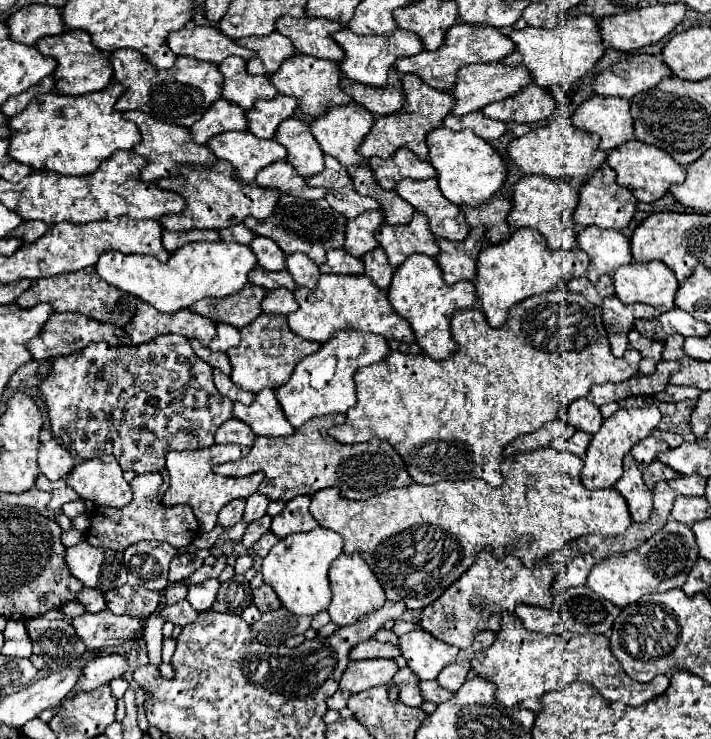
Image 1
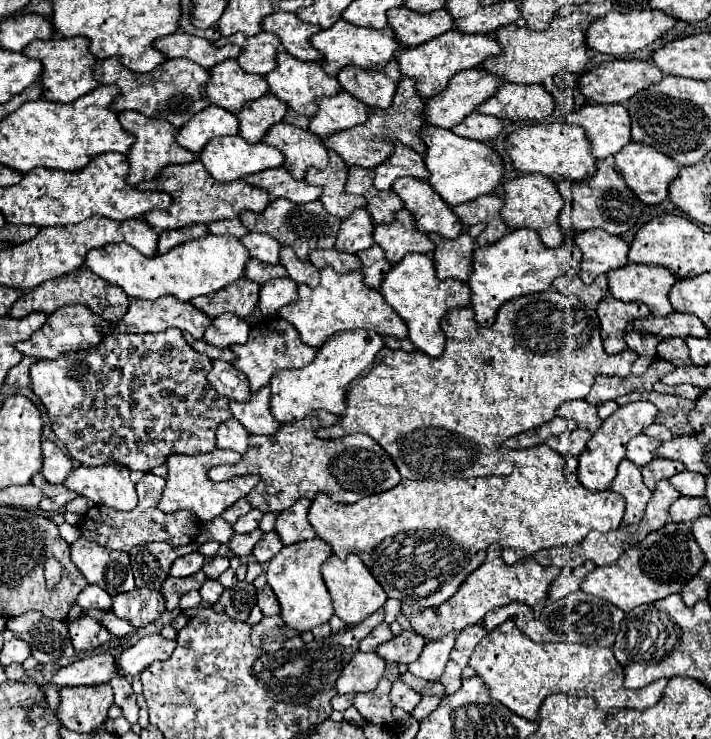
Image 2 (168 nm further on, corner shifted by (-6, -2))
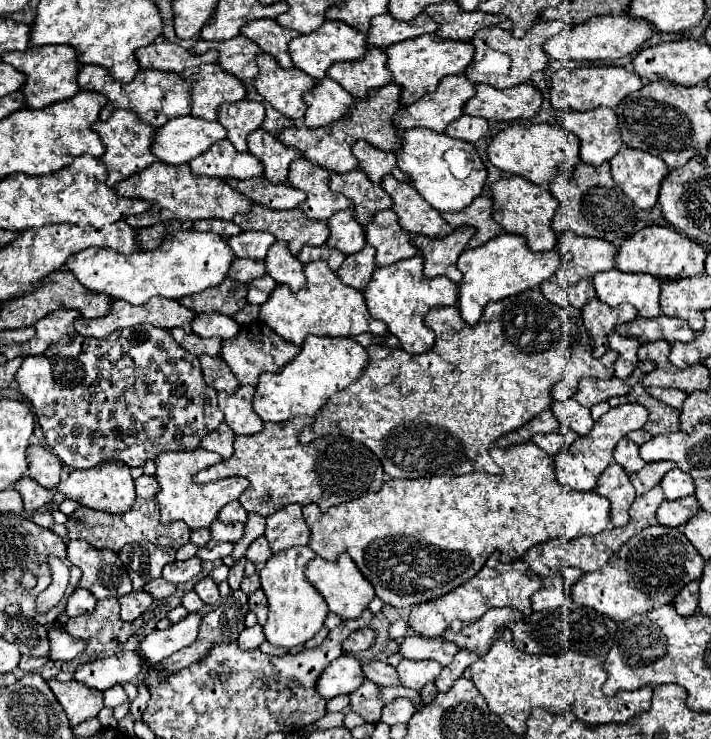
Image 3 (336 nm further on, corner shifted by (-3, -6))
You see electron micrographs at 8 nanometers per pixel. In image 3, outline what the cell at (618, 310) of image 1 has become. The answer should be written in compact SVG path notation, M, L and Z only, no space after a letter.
M597 298L587 302L581 308L581 318L583 318L587 332L593 338L593 352L591 354L595 358L601 358L601 354L605 354L609 350L607 336L613 332L613 328L621 322L633 320L635 316L637 316L637 312L629 304L621 304L621 306L613 308Z

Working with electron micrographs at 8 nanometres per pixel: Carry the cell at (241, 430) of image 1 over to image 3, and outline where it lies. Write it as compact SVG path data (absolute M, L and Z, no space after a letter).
M223 422L223 424L219 424L219 428L215 428L213 432L205 434L205 438L201 438L199 446L209 450L209 452L215 452L223 460L227 460L233 454L233 438L235 438L233 430Z

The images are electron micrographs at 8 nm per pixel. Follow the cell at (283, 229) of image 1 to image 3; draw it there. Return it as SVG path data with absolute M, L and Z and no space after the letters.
M253 204L247 214L237 214L233 222L241 230L265 230L277 240L287 242L291 254L297 254L303 244L323 246L329 238L329 228L321 220L309 220L301 208L293 210L269 210Z

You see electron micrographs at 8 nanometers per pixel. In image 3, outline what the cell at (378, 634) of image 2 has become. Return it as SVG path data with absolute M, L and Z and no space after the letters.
M361 628L361 630L355 630L347 640L343 640L343 652L345 654L357 654L357 652L363 652L367 650L373 640L375 640L375 632L371 628Z

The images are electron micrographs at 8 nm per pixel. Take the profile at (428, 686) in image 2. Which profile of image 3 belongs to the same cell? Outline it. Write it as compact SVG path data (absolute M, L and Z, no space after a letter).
M371 660L371 662L363 662L363 676L379 686L397 686L397 672L393 666L379 662L379 660Z

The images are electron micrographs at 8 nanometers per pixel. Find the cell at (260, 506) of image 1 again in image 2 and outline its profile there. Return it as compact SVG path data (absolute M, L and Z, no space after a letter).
M252 508L248 514L244 514L232 528L236 530L236 532L240 532L240 534L244 534L244 532L252 532L252 530L256 530L258 528L258 522L262 520L262 512L258 510L258 508Z

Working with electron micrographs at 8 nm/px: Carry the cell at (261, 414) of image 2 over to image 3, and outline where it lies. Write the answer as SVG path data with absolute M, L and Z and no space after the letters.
M241 386L233 394L219 392L219 408L225 414L225 422L235 434L257 434L263 430L263 420L255 414L251 400L253 400L253 386Z

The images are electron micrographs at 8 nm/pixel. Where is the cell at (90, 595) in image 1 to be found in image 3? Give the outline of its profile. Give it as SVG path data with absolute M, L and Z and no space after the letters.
M77 588L69 600L67 600L67 608L65 612L69 616L81 616L81 614L91 614L93 612L93 606L97 604L97 600L93 598L93 594L89 594L89 590L83 590L83 588Z

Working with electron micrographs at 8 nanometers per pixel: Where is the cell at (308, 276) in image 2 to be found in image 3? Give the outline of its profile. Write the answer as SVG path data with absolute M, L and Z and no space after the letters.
M281 240L269 248L265 256L265 266L271 278L275 278L279 284L291 286L291 290L295 292L305 284L303 264L293 254L289 254L285 242Z

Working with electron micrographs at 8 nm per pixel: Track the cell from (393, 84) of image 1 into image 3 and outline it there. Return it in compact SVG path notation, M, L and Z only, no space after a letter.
M369 48L361 60L335 62L327 76L339 82L351 96L365 96L371 88L381 88L391 82L387 72L387 54L381 48Z

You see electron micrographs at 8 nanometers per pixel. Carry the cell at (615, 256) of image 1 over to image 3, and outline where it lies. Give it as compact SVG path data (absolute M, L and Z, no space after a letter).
M571 231L564 232L558 238L557 251L561 255L571 256L571 260L563 261L561 265L567 286L613 268L613 258L617 254L617 248L611 242L605 242L601 238L577 236Z

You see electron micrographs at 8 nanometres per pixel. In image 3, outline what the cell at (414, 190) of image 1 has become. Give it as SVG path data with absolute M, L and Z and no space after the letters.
M393 176L381 180L381 188L391 196L393 210L399 218L399 226L409 234L423 234L429 238L443 238L451 234L453 228L433 210L419 194L409 186L409 182L397 182Z

